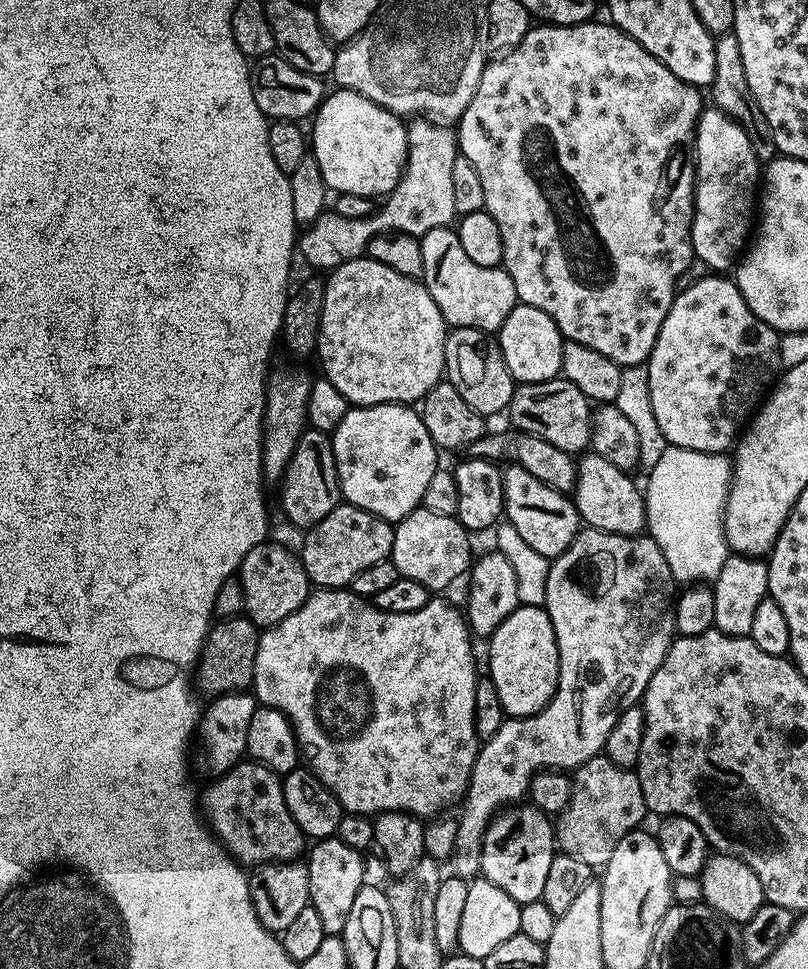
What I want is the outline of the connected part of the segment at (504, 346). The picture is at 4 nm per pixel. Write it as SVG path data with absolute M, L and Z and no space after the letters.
M519 302L514 310L510 310L510 314L506 314L506 322L502 322L498 333L502 358L512 379L522 384L555 380L561 375L564 341L564 335L558 330L554 318L550 318L550 314L538 310L538 306L526 306Z

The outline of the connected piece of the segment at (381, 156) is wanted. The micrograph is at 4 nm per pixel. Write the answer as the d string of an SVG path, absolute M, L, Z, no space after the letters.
M336 88L325 95L311 124L310 154L318 162L318 170L322 170L322 178L329 190L333 193L341 192L344 196L380 196L379 198L387 197L394 190L394 186L400 181L400 175L404 173L404 163L408 157L408 130L401 117L370 102L370 98L354 90Z

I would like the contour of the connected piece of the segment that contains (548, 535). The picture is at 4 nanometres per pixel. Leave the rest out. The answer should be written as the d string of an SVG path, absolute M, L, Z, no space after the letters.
M509 463L503 473L504 516L507 523L512 524L518 530L519 537L538 554L547 558L561 556L582 530L582 521L575 503L565 493L538 482L538 478L534 478L534 474L530 474L530 470L521 464Z

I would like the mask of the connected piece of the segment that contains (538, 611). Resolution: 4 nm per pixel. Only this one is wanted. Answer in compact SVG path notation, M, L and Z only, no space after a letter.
M521 606L494 630L487 641L487 675L498 690L498 702L502 702L505 717L532 716L541 712L550 702L558 686L558 642L554 638L554 626L544 607Z

